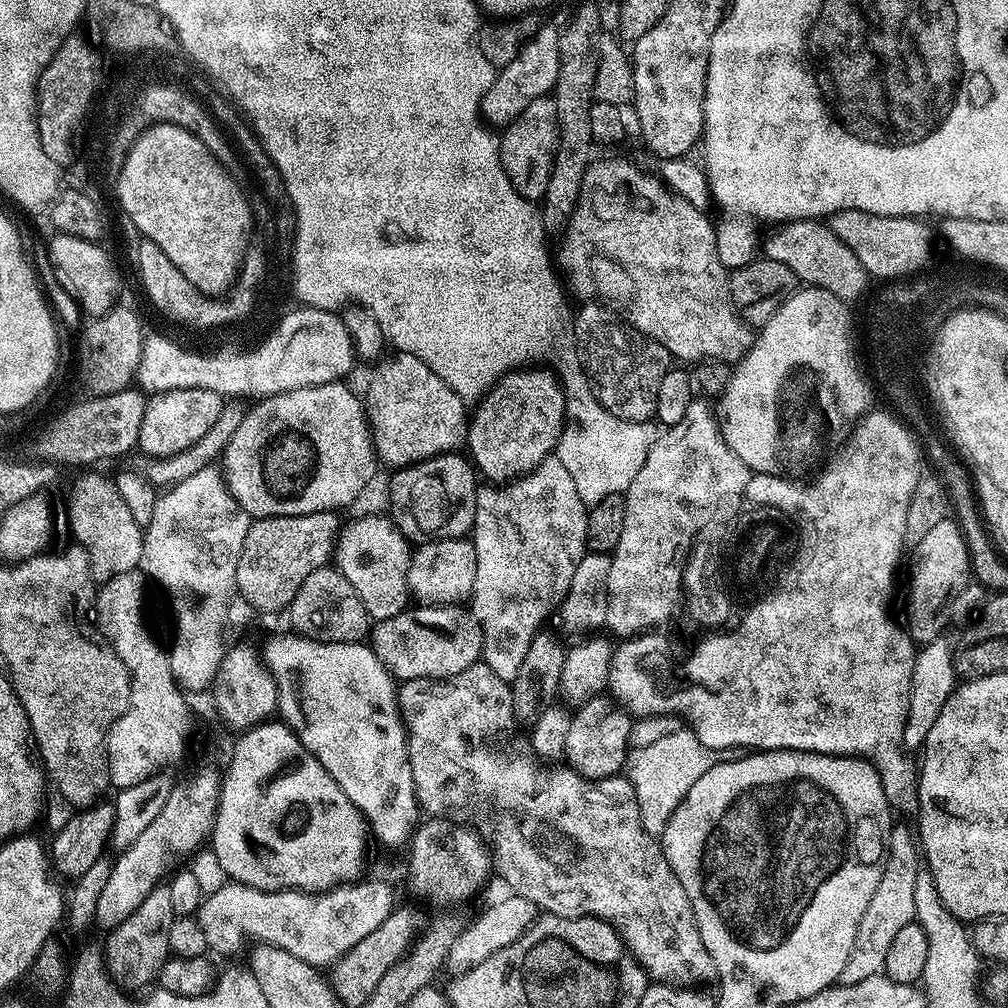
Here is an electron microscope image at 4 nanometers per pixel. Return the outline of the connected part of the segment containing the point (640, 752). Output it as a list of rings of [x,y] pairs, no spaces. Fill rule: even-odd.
[[[691,730],[670,734],[650,746],[632,748],[629,751],[623,771],[638,798],[642,826],[649,834],[657,838],[663,837],[664,828],[676,808],[684,801],[686,794],[690,794],[690,786],[694,786],[694,782],[698,782],[698,778],[702,778],[702,774],[706,774],[706,770],[710,770],[717,760],[717,753],[702,746],[702,742],[698,742]]]

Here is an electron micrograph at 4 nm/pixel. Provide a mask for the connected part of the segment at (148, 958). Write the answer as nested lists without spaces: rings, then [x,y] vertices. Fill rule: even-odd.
[[[157,886],[150,894],[146,894],[142,906],[138,906],[138,910],[134,910],[126,922],[107,933],[108,941],[102,944],[104,964],[121,988],[133,990],[157,979],[160,968],[170,955],[170,928],[176,919],[167,887]]]

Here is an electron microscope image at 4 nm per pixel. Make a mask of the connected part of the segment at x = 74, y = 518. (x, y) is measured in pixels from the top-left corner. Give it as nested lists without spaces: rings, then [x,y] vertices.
[[[88,476],[72,494],[68,504],[68,524],[76,535],[75,543],[89,556],[89,568],[96,582],[111,582],[139,565],[145,529],[134,522],[115,483],[102,476]]]

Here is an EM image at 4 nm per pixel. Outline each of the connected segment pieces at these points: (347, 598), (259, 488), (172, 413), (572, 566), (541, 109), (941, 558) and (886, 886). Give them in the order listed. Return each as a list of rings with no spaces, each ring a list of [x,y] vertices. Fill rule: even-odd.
[[[325,566],[309,574],[302,582],[290,609],[292,624],[299,635],[318,642],[346,642],[354,644],[363,641],[370,632],[370,617],[362,598],[350,582],[335,566]]]
[[[337,382],[335,384],[319,384],[318,386],[310,386],[309,388],[299,388],[298,390],[290,390],[289,392],[279,392],[273,396],[265,396],[259,402],[253,403],[256,404],[253,406],[249,412],[245,411],[241,415],[240,423],[236,425],[235,428],[231,429],[230,435],[228,437],[228,444],[224,447],[224,455],[222,457],[222,471],[224,473],[224,480],[228,483],[228,488],[234,494],[236,501],[242,506],[242,510],[246,510],[249,516],[253,518],[259,518],[262,516],[305,516],[306,514],[314,514],[315,512],[336,512],[344,508],[347,504],[352,504],[360,495],[364,492],[364,487],[371,482],[372,479],[376,476],[376,464],[378,465],[378,457],[376,454],[376,448],[372,445],[372,430],[368,426],[368,418],[366,415],[366,409],[362,403],[361,397],[358,395],[355,396],[350,389],[347,388],[347,383]]]
[[[170,390],[169,392],[155,393],[148,400],[146,414],[142,418],[139,451],[144,451],[145,457],[159,458],[173,456],[186,450],[186,446],[194,446],[194,442],[198,442],[198,438],[202,438],[202,434],[206,434],[206,430],[210,430],[210,426],[214,426],[214,422],[220,411],[223,410],[225,403],[225,397],[219,396],[214,390]]]
[[[553,454],[543,460],[527,479],[517,483],[515,487],[513,487],[517,488],[514,489],[509,496],[496,496],[497,489],[492,486],[484,486],[488,488],[481,487],[479,491],[477,491],[476,513],[474,514],[470,539],[474,546],[474,558],[478,562],[478,570],[474,570],[474,590],[470,597],[470,611],[472,615],[476,617],[476,620],[479,621],[480,629],[484,634],[483,663],[488,664],[492,673],[503,680],[512,682],[518,674],[518,668],[522,664],[526,650],[530,647],[531,640],[537,632],[545,627],[546,622],[544,622],[544,619],[546,619],[551,612],[553,615],[553,613],[559,609],[564,595],[570,590],[570,582],[574,578],[574,570],[578,570],[578,562],[582,562],[584,553],[588,551],[586,526],[588,525],[589,505],[584,504],[582,498],[578,498],[578,490],[574,486],[575,481],[576,476],[574,475],[573,469],[569,467],[565,461],[561,460],[559,455]]]
[[[547,95],[530,102],[530,106],[526,106],[519,118],[507,125],[503,132],[499,137],[500,157],[514,190],[518,190],[518,194],[522,194],[524,200],[543,201],[546,182],[550,182],[554,154],[560,141],[558,106],[555,99]]]
[[[940,518],[929,523],[915,544],[916,557],[912,560],[912,577],[908,580],[906,631],[917,645],[923,646],[945,635],[944,627],[949,627],[952,619],[954,597],[970,583],[972,563],[955,519]]]
[[[900,822],[893,823],[892,833],[888,836],[888,847],[884,861],[884,877],[878,882],[862,918],[858,922],[858,934],[850,950],[850,958],[842,970],[839,983],[853,984],[865,978],[881,975],[886,966],[886,954],[894,942],[894,937],[902,931],[902,926],[913,923],[914,886],[918,883],[918,874],[922,870],[922,852],[918,847],[917,837]]]

